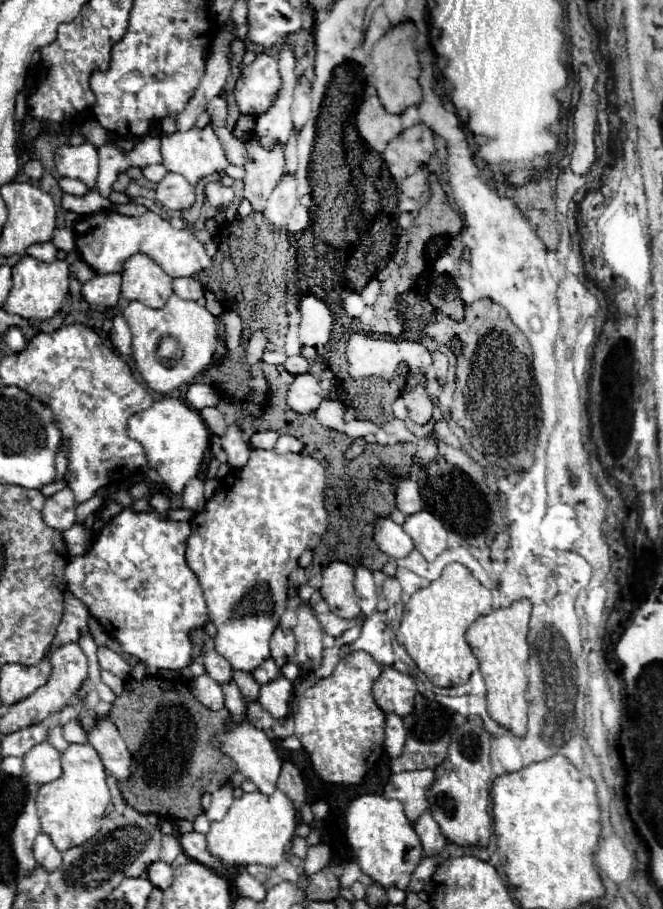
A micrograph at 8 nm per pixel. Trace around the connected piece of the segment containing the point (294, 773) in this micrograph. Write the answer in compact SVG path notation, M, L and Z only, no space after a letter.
M284 762L282 766L282 774L278 778L278 788L292 800L294 808L298 810L296 814L296 820L298 824L302 822L302 816L300 816L300 808L302 808L302 802L304 802L304 782L302 782L302 776L298 772L298 768L290 762Z

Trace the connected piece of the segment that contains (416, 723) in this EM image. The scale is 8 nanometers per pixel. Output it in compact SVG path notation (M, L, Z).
M418 696L416 708L410 716L404 718L406 730L408 730L408 740L402 756L398 760L390 760L392 772L404 772L404 770L414 770L414 768L436 768L442 764L442 760L448 754L448 744L450 744L450 730L454 726L452 714L442 708L438 702L430 702L424 696Z

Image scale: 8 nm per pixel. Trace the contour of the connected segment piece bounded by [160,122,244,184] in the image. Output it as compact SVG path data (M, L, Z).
M208 122L204 128L190 128L186 132L182 130L176 130L174 134L168 134L168 136L162 136L160 138L160 152L162 152L162 160L164 160L164 166L170 170L170 172L178 172L182 174L186 180L190 180L190 184L196 184L200 178L212 174L212 172L228 172L228 176L232 178L242 178L244 176L244 170L238 168L238 166L232 166L226 156L224 156L224 150L222 150L222 144L218 140L218 136L214 134L214 128L212 124Z

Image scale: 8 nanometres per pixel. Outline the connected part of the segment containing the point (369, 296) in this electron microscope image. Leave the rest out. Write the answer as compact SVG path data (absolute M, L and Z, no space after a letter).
M374 278L374 280L370 280L370 284L364 288L364 292L362 292L362 298L366 300L366 304L372 304L372 302L376 300L378 292L380 292L380 282Z

